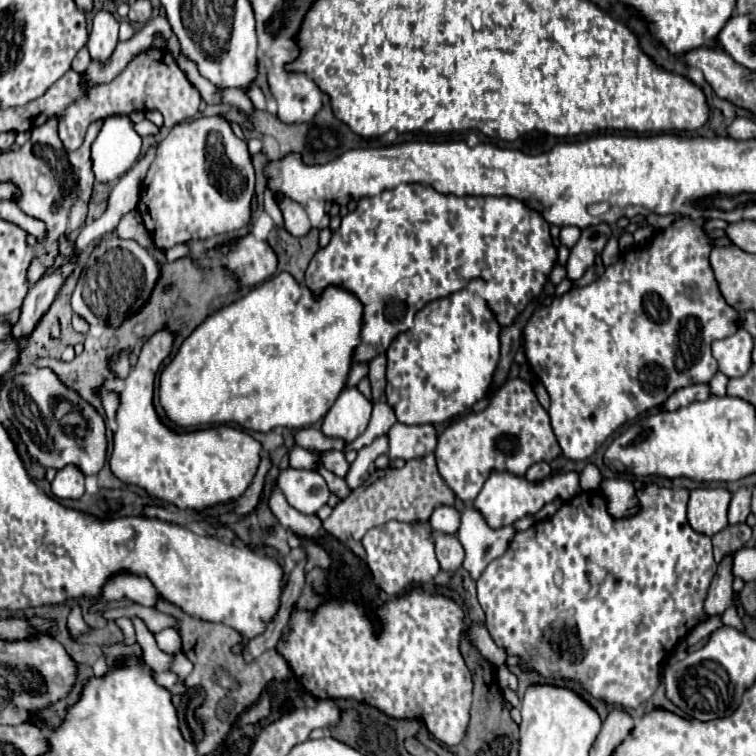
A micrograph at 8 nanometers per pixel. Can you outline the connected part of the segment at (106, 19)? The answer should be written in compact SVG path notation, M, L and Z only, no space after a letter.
M105 9L97 11L91 27L91 37L87 43L91 59L99 59L99 61L109 59L109 55L113 53L113 47L119 41L117 33L119 33L119 19Z

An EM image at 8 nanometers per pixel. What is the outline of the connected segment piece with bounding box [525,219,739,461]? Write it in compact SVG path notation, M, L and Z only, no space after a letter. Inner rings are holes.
M677 219L673 225L659 231L645 245L645 249L631 249L631 251L623 253L619 257L619 261L613 263L611 267L607 267L605 273L591 285L567 291L563 297L553 299L553 303L547 309L541 307L531 315L531 319L525 325L525 353L527 353L527 359L529 359L535 375L541 379L541 383L545 385L545 389L551 397L551 407L549 407L551 427L553 427L557 443L567 459L579 461L579 459L591 457L607 441L607 437L611 437L623 423L633 421L637 415L641 415L649 409L661 407L667 401L667 397L671 393L675 393L677 389L693 385L693 383L707 383L717 373L717 361L711 355L711 343L715 339L725 339L725 337L733 335L739 329L739 325L737 325L739 315L733 307L729 307L725 303L723 295L717 291L717 281L709 267L709 251L711 251L711 243L709 243L709 237L705 235L705 231L701 229L701 221Z

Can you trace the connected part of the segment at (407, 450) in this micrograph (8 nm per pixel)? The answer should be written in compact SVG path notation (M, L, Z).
M395 423L389 429L389 457L391 459L419 459L435 451L437 431L431 423L403 425Z

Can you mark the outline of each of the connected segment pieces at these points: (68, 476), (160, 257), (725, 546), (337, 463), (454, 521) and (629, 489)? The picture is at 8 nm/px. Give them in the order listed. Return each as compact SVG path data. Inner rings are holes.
M67 465L53 479L51 491L57 499L79 499L85 493L85 475L77 465Z
M131 211L131 213L127 213L127 215L121 219L121 223L119 223L119 227L117 227L117 235L119 235L121 239L133 239L133 241L137 241L137 243L139 243L141 247L145 247L157 261L165 261L165 251L155 245L155 241L151 239L151 235L149 235L149 231L145 229L143 219L141 219L141 215L139 215L137 211Z
M747 523L727 525L723 531L713 535L711 539L713 539L715 561L721 563L723 557L731 557L735 551L739 551L751 539L751 527Z
M323 451L321 461L323 461L325 469L329 469L337 477L345 479L345 475L349 471L349 463L347 463L347 459L345 459L345 455L341 451Z
M439 505L439 507L435 507L429 523L433 523L433 529L435 531L441 531L441 533L457 533L457 527L459 527L459 511L455 507L449 507L449 505Z
M621 477L605 479L601 483L601 491L605 491L605 499L609 499L609 513L613 517L633 515L633 511L637 511L637 507L633 507L635 487L631 485L631 481Z

